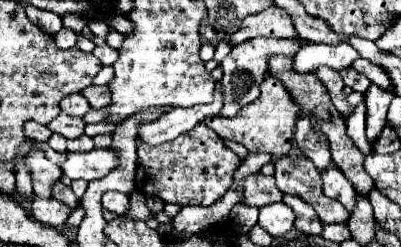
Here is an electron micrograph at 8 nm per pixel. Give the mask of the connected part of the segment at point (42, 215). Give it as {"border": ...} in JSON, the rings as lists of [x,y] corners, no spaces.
{"border":[[[34,198],[30,204],[30,214],[34,220],[46,224],[46,226],[62,226],[74,208],[66,206],[64,202],[56,198]]]}

